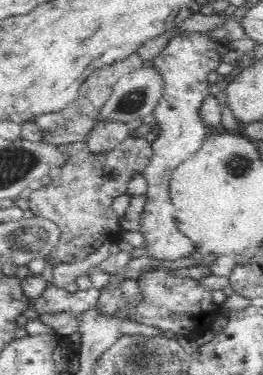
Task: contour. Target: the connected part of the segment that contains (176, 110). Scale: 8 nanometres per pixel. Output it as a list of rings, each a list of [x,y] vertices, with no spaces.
[[[206,32],[174,37],[166,45],[166,49],[153,60],[153,66],[163,74],[166,91],[153,112],[155,123],[152,135],[153,151],[149,164],[142,173],[147,181],[147,191],[144,195],[146,206],[140,220],[139,231],[144,238],[142,245],[146,259],[184,261],[196,251],[191,241],[181,235],[176,227],[175,208],[169,196],[169,183],[174,169],[186,159],[190,159],[210,133],[209,127],[199,120],[197,111],[211,87],[208,83],[208,74],[216,71],[222,63],[214,50],[217,42]]]

